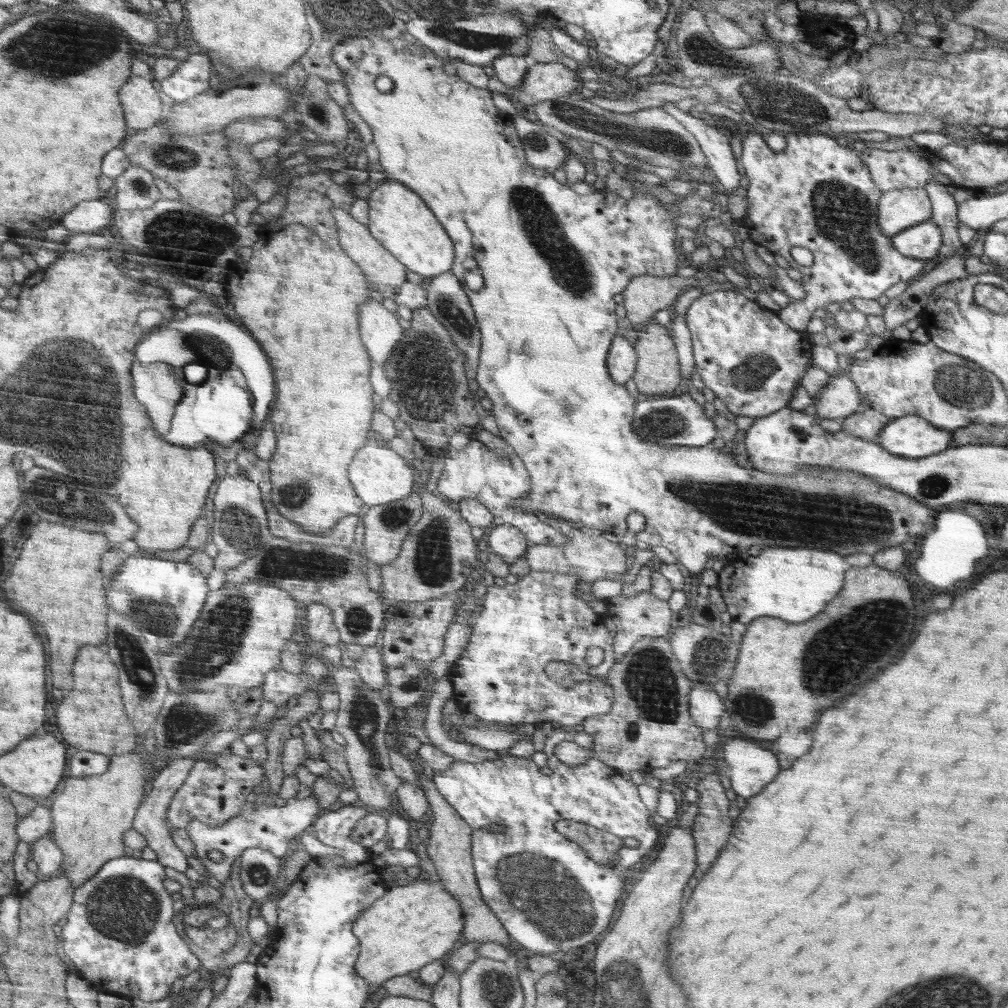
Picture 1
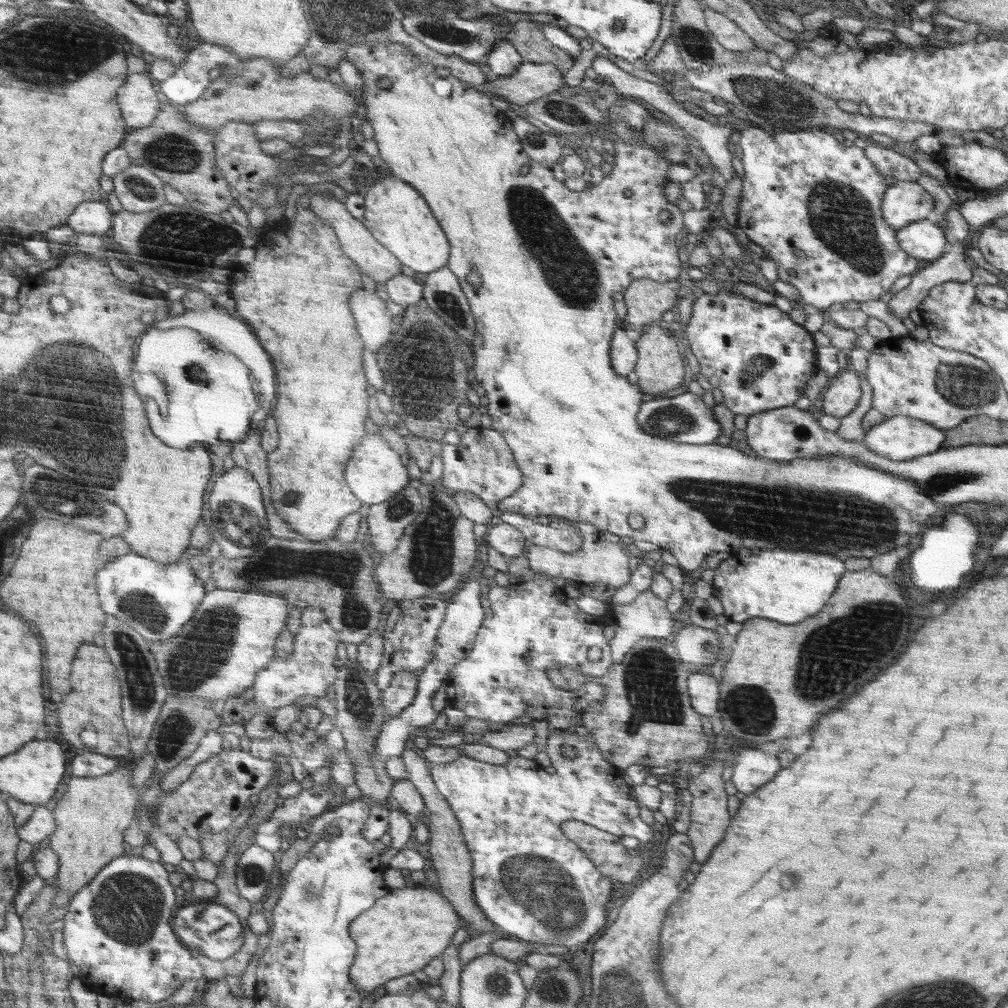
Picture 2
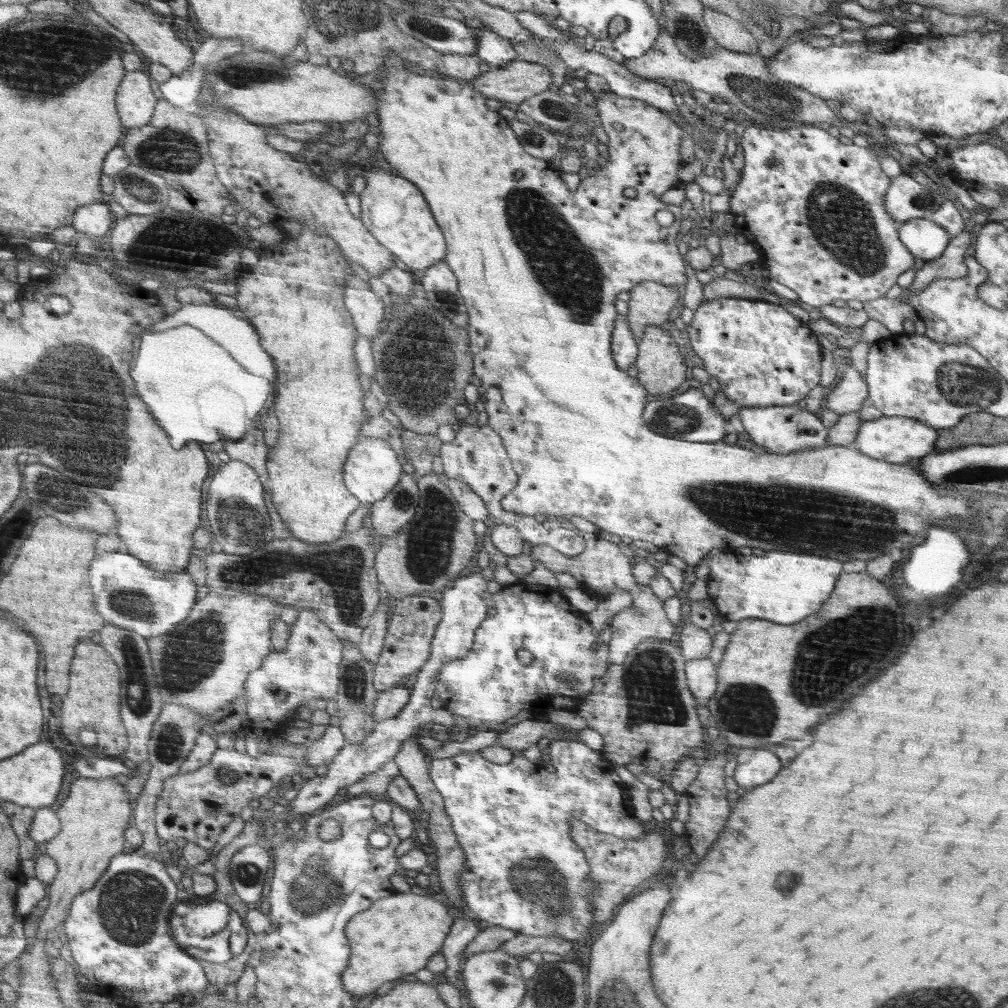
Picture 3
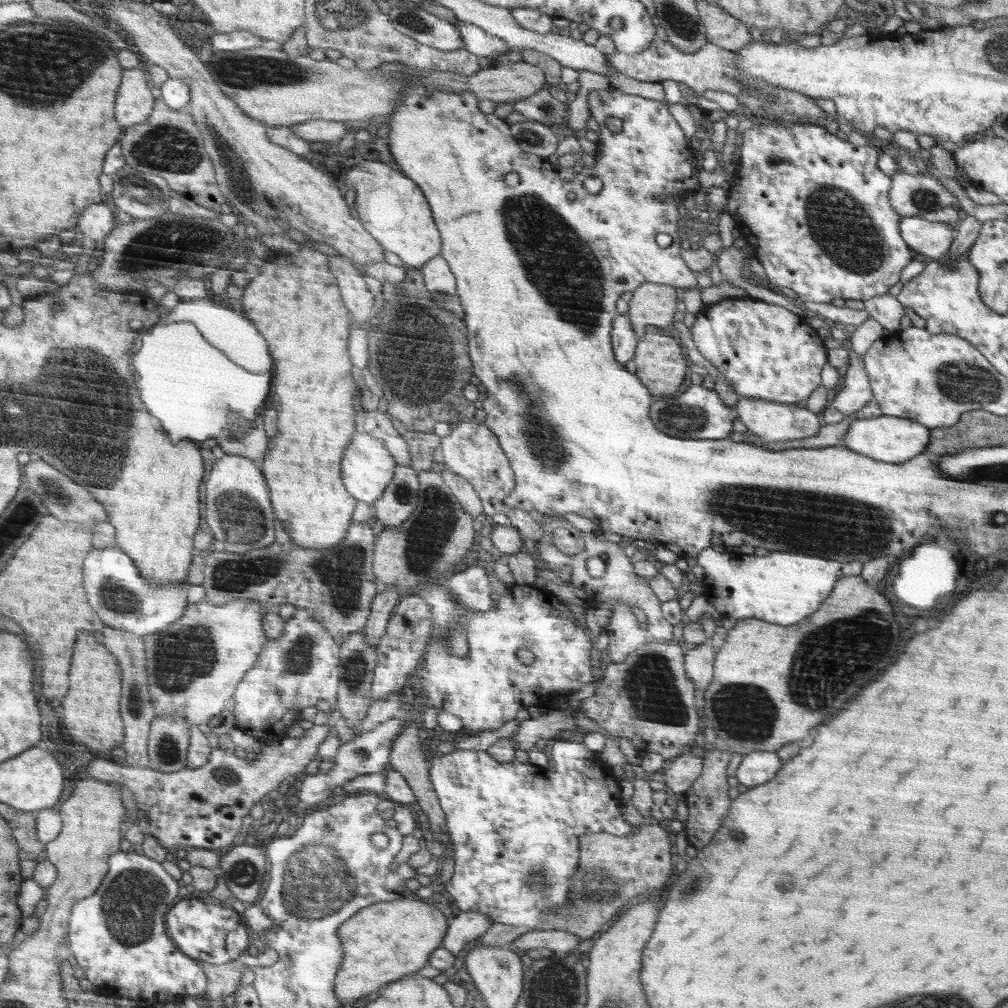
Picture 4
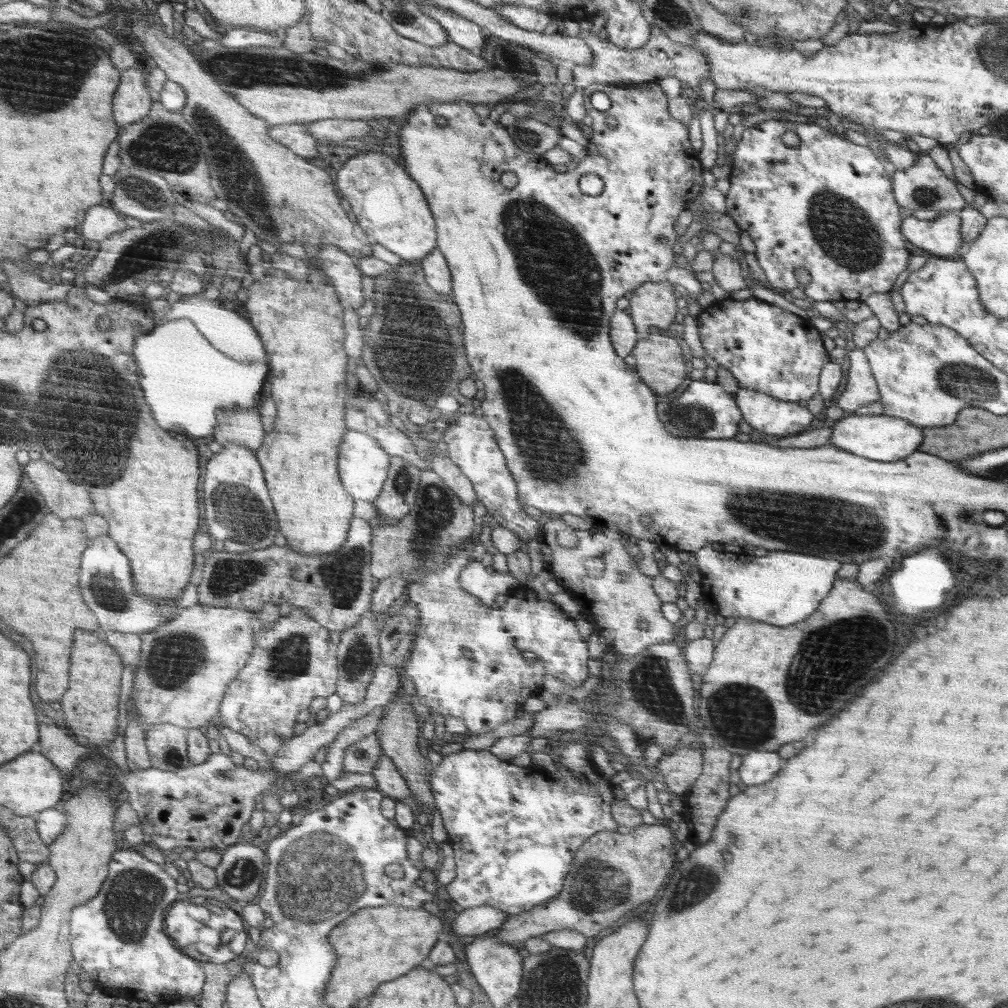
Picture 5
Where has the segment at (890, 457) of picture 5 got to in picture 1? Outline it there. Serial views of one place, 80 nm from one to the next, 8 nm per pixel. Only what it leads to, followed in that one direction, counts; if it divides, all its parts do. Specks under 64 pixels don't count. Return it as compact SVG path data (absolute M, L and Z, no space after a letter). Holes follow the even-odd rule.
M916 415L895 418L882 429L876 443L888 452L906 458L943 453L952 440L951 430L941 429Z

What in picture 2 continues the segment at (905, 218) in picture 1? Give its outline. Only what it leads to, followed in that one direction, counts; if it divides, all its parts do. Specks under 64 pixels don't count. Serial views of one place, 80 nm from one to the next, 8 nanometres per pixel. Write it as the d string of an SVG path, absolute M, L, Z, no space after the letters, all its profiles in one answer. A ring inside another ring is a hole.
M895 182L886 190L886 196L882 200L884 221L898 231L917 221L924 221L928 215L935 211L935 197L917 182Z

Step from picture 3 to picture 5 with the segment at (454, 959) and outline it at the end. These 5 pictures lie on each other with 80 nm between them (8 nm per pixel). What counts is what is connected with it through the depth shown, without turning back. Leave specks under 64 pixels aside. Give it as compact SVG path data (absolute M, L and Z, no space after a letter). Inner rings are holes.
M478 906L471 909L464 909L455 918L450 928L456 938L460 936L475 936L488 934L497 929L506 919L507 914L493 906Z

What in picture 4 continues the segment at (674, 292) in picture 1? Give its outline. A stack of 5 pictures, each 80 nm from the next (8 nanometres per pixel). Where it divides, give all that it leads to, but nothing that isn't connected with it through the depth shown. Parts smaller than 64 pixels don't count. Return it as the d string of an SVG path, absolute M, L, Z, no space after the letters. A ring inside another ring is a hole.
M645 282L633 290L627 315L636 338L646 334L646 326L668 326L677 311L676 302L676 288L668 284Z

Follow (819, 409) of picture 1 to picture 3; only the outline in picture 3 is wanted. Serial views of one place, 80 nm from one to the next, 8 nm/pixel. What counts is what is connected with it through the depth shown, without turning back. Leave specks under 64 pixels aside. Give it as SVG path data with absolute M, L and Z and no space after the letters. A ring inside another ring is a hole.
M847 365L841 370L841 376L842 379L840 382L834 384L831 392L828 393L826 398L826 408L840 416L862 408L864 402L868 401L870 394L870 388L867 385L866 378L858 368Z

